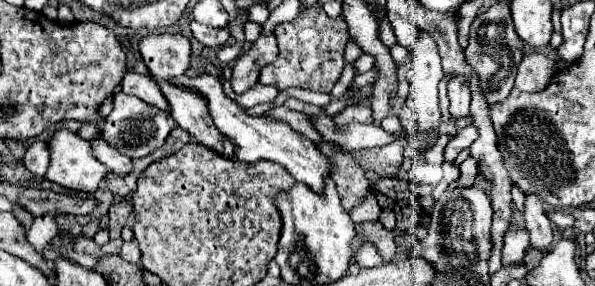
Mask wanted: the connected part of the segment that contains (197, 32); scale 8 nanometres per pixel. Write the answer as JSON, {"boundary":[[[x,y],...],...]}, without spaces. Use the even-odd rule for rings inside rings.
{"boundary":[[[191,21],[191,31],[193,31],[193,37],[205,47],[223,47],[231,39],[231,29],[229,27],[211,29],[211,27],[205,27],[197,21]]]}

